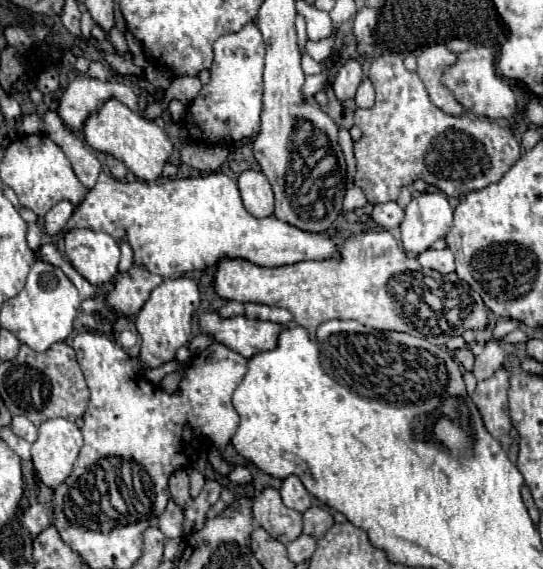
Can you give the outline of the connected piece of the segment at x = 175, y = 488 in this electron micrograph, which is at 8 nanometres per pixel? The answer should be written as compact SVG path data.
M177 470L169 478L169 492L171 492L171 498L177 500L177 504L181 508L187 506L187 502L191 500L191 496L189 496L189 476L187 476L185 470Z

